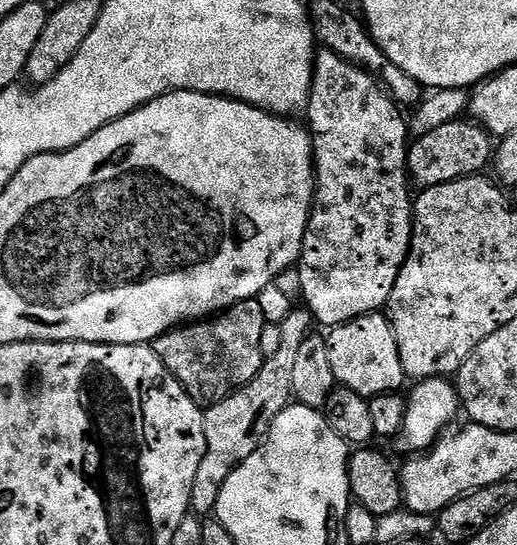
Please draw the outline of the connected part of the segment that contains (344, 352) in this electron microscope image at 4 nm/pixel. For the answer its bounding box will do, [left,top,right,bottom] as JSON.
[327,313,406,397]

